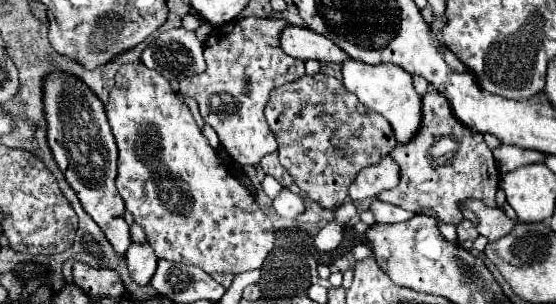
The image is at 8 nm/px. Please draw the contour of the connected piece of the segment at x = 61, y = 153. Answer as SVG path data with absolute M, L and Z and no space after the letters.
M52 71L42 79L42 103L44 103L44 117L48 123L46 131L48 147L54 155L58 169L64 173L68 185L78 195L86 213L100 225L108 241L114 245L114 249L120 255L124 255L132 239L128 233L128 223L122 217L124 201L114 185L118 149L102 101L76 75L72 73L68 75L64 71Z

